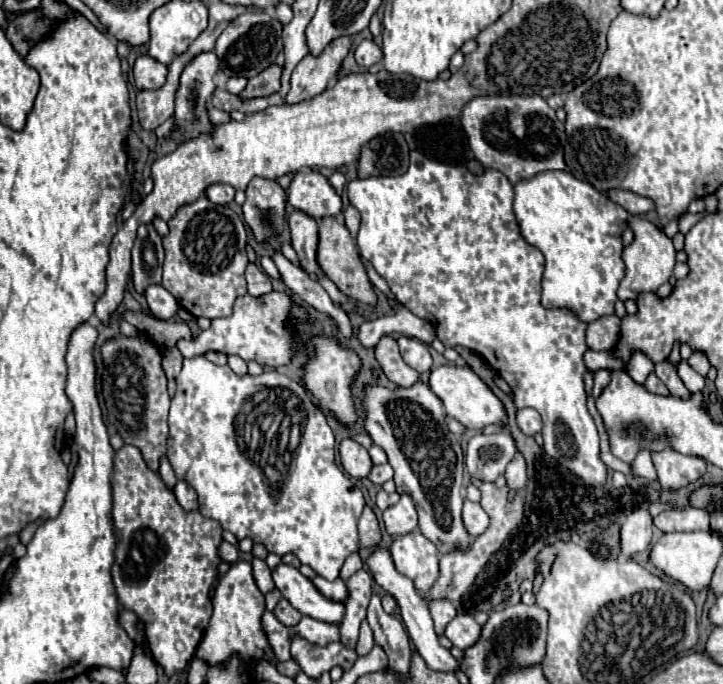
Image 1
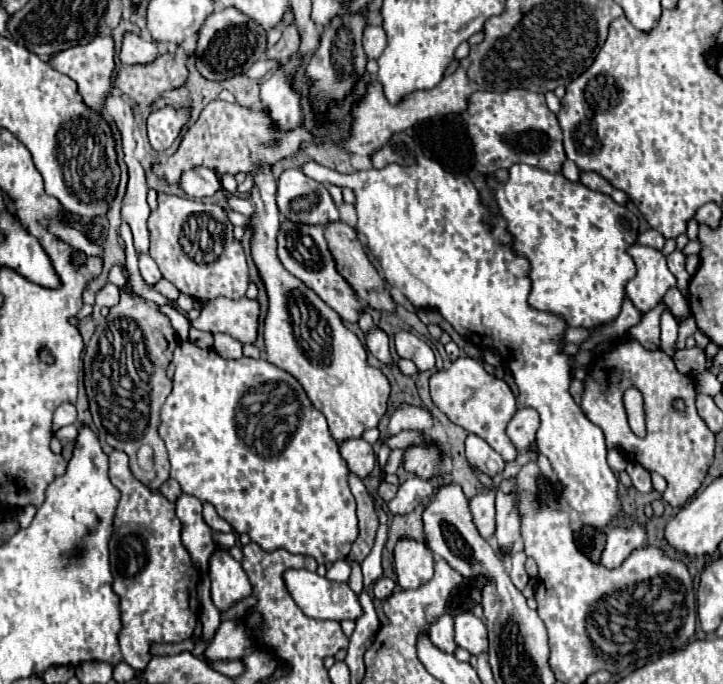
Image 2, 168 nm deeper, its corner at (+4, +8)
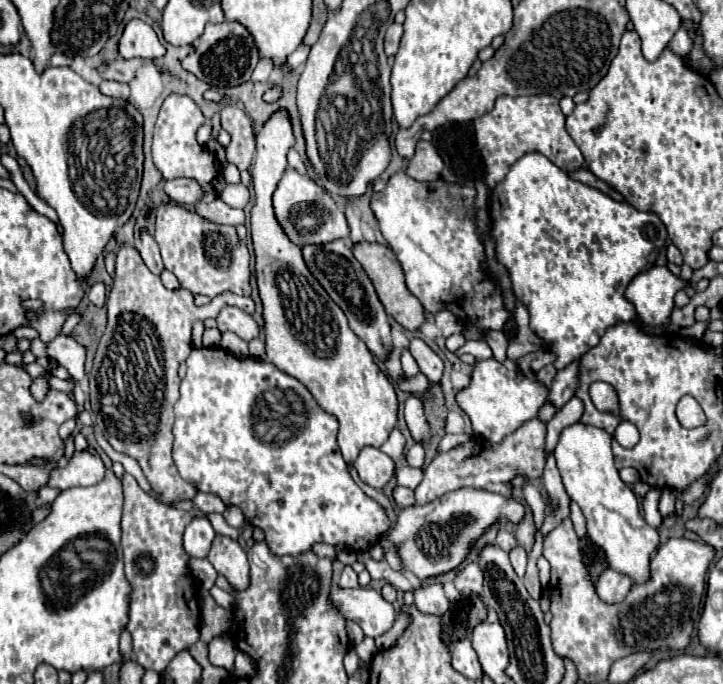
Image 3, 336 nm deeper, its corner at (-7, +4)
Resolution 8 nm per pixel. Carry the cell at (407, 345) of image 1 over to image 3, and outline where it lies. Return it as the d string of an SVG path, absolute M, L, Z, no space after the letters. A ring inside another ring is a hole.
M412 339L408 351L412 353L412 357L416 359L420 371L428 377L430 383L438 383L444 371L444 363L442 359L422 341L422 339Z

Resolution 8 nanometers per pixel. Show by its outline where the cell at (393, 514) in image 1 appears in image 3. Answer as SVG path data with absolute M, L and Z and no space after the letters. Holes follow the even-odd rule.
M540 419L526 421L520 429L510 433L504 443L488 443L486 439L472 439L470 443L450 449L448 453L440 453L426 469L424 479L416 487L416 505L430 503L440 495L464 489L464 487L484 487L486 483L508 483L514 475L528 475L530 479L540 479L544 471L544 439L546 439L546 423Z

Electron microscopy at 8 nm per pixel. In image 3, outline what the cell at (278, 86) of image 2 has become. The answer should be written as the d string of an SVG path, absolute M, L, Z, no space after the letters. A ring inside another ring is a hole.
M278 109L258 131L256 135L256 157L252 165L252 177L254 177L254 197L256 203L250 211L250 231L256 251L256 279L258 279L258 291L260 299L264 303L264 335L266 335L266 361L276 365L280 371L296 377L300 383L306 385L306 389L314 395L316 403L330 415L334 415L340 423L338 429L338 447L344 455L344 461L352 465L360 453L362 447L374 445L378 447L388 439L390 431L398 423L398 397L394 391L392 381L386 373L380 371L376 365L370 349L366 343L356 337L356 333L350 329L348 319L344 311L328 297L328 293L322 289L322 285L312 277L308 271L300 247L288 239L282 225L278 223L274 209L272 209L272 195L278 187L278 181L282 179L284 171L288 169L288 151L294 147L294 131L292 121L286 109Z

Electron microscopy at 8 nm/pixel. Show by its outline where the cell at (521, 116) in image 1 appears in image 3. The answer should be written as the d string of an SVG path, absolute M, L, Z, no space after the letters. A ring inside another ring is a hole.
M552 95L508 97L496 99L496 105L486 115L474 119L476 143L486 165L486 185L494 189L510 171L510 167L526 153L542 153L556 167L566 173L574 173L582 167L584 157L564 127L564 115L558 107L558 99Z

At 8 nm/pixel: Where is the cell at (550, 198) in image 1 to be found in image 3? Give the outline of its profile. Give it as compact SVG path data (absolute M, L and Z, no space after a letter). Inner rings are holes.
M528 153L518 159L506 179L494 187L490 203L498 261L508 267L516 299L530 311L530 327L548 341L558 355L554 363L558 369L596 347L606 329L634 319L636 309L624 291L634 275L654 263L656 253L664 247L668 237L664 223L654 213L644 213L628 203L614 201L594 187L568 177L568 173L540 153Z

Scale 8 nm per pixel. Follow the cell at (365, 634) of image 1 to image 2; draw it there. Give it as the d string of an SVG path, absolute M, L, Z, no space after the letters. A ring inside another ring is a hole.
M347 559L347 563L349 563L349 567L351 567L351 577L349 577L349 587L355 591L355 593L361 593L361 589L363 589L363 577L361 577L361 567L357 565L357 561L349 561Z

